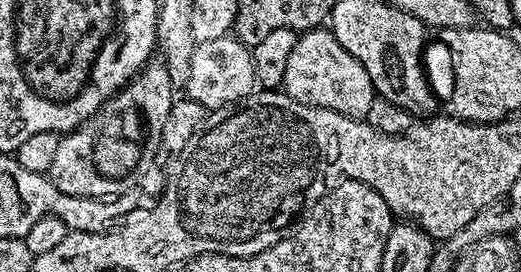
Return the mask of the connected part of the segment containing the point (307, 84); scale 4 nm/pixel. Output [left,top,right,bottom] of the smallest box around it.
[283,29,375,120]

